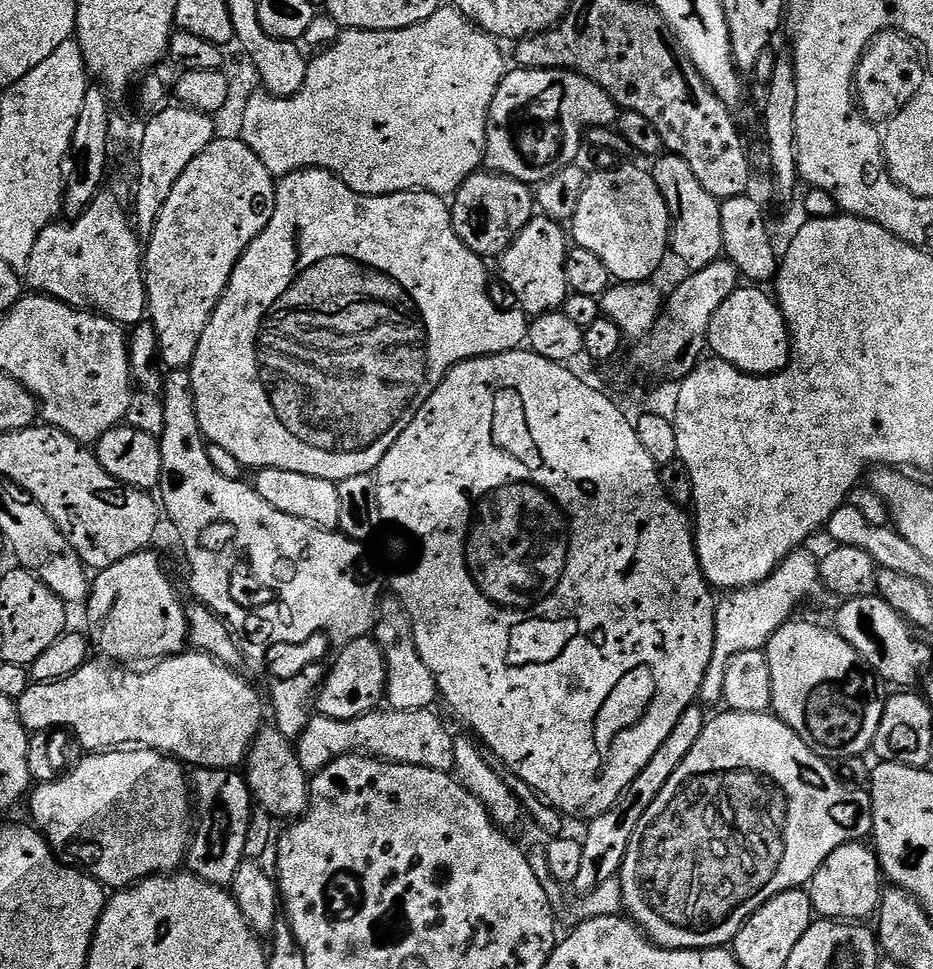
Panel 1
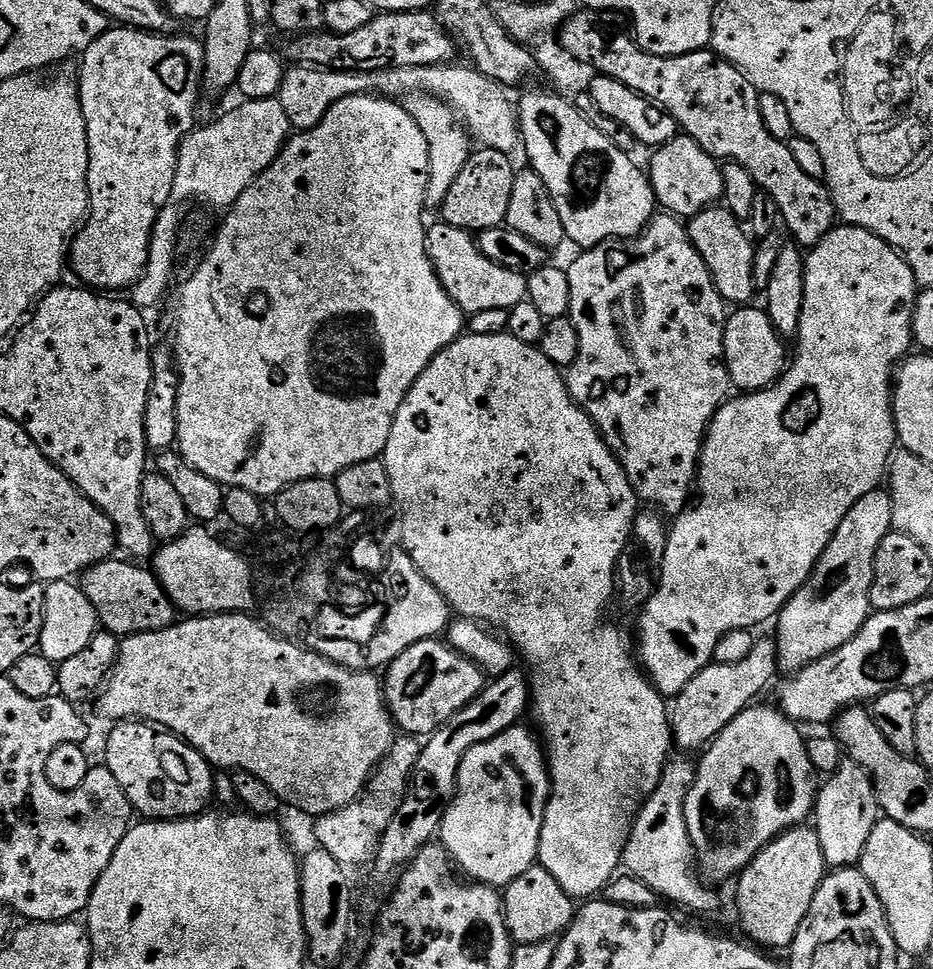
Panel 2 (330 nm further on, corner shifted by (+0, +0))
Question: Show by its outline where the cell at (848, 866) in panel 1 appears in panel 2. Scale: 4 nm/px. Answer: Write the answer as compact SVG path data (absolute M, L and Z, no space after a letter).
M845 759L844 763L838 766L835 774L827 777L823 783L816 798L814 827L818 834L818 842L822 842L825 865L832 870L859 865L862 850L866 850L866 842L870 838L870 830L874 830L874 826L882 819L880 798L876 786L868 771L861 764L855 764L850 759Z

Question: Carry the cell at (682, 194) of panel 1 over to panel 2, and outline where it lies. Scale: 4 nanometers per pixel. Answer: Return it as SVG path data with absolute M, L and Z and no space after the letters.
M713 206L691 217L686 227L690 242L698 250L698 254L702 254L702 262L706 262L714 278L714 286L724 299L725 305L751 305L752 295L757 295L758 292L754 276L757 245L742 221L727 206Z

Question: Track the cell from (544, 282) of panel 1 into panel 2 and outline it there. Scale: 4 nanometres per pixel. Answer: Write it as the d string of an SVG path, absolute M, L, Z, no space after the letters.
M443 222L427 229L426 250L442 286L447 290L448 297L452 299L465 314L472 312L500 312L518 306L518 302L528 299L528 278L523 272L515 272L506 266L498 266L498 262L490 262L486 254L482 254L477 237L471 232L455 228Z

